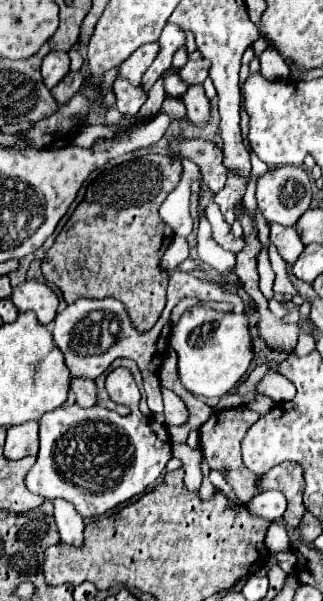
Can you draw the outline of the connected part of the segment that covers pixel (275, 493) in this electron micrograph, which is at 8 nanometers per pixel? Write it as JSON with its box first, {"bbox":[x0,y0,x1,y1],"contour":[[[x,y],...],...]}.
{"bbox":[249,490,287,520],"contour":[[[271,490],[271,492],[263,492],[261,496],[255,496],[249,502],[249,510],[251,514],[257,514],[261,518],[269,518],[269,520],[277,520],[283,516],[287,508],[287,500],[279,490]]]}

